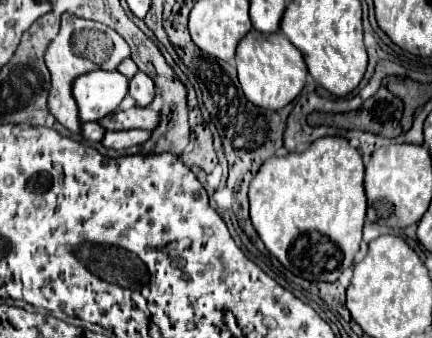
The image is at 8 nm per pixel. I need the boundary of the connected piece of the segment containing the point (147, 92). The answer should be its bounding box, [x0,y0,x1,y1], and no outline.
[128,71,156,107]

